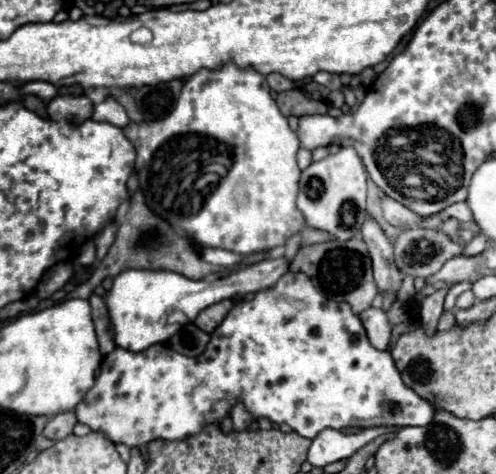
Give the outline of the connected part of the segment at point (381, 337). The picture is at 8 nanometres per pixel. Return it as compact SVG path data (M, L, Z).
M372 306L372 308L364 310L364 314L360 314L360 320L366 328L370 344L378 350L386 350L388 342L390 342L390 330L392 330L392 326L386 318L386 312Z

